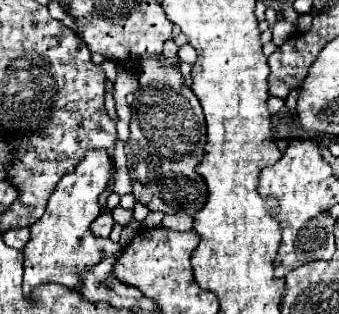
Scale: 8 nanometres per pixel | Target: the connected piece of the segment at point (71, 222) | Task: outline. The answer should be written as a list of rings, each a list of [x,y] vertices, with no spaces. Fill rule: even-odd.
[[[88,151],[76,169],[60,179],[56,191],[50,195],[46,213],[30,227],[30,241],[24,247],[24,285],[26,297],[38,285],[58,283],[76,289],[80,285],[80,273],[86,267],[96,265],[100,259],[118,253],[122,247],[110,239],[100,239],[90,233],[90,223],[100,215],[98,195],[110,181],[112,159],[106,151]]]

